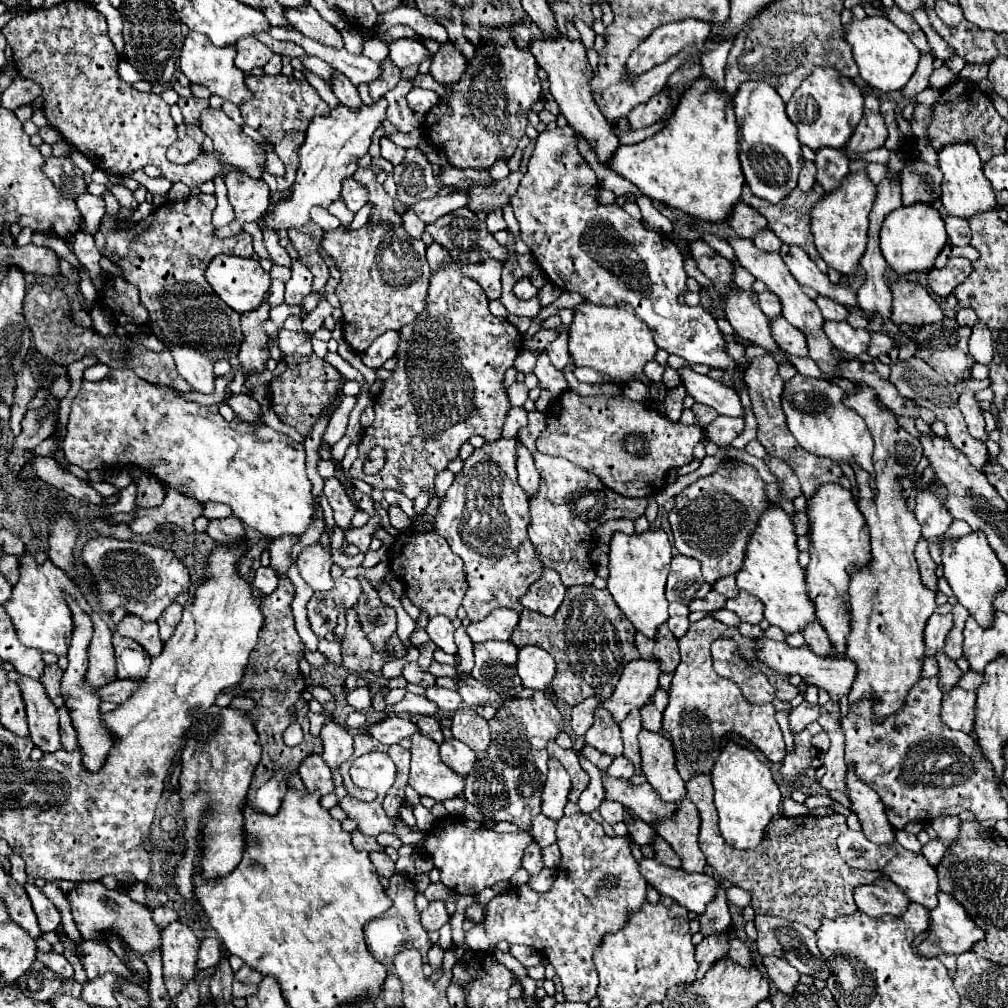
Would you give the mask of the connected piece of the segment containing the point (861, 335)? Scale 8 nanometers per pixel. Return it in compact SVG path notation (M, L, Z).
M826 321L824 331L836 349L852 357L858 357L868 351L870 333L866 329L854 329L846 321Z

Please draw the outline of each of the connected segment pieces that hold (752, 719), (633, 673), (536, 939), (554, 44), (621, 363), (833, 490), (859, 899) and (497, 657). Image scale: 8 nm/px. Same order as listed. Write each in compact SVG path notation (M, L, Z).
M712 617L690 623L688 633L678 639L682 661L676 667L672 677L672 687L668 691L670 703L664 711L662 731L672 741L674 755L676 755L676 769L684 781L696 775L710 775L714 763L718 761L720 747L710 747L708 731L714 741L720 741L726 733L738 733L746 741L754 743L772 763L780 763L786 753L782 731L774 719L776 715L774 705L772 703L766 703L760 707L750 705L748 701L744 701L736 683L714 673L712 657L708 649L716 639L732 639L738 645L738 649L742 649L744 657L750 657L750 645L754 645L754 641L742 637L736 627L726 627Z
M654 659L630 661L624 667L612 697L604 699L598 707L610 711L612 719L620 723L632 709L640 709L654 695L658 689L658 677L660 669Z
M580 813L574 817L562 817L562 821L558 821L556 835L562 861L550 891L536 893L530 889L530 885L520 885L510 887L508 893L492 897L484 905L484 921L476 923L466 933L464 941L472 951L490 951L498 945L498 941L534 947L554 965L556 975L560 977L560 983L564 987L562 993L566 995L566 1001L588 1003L592 997L596 997L598 989L598 971L592 961L594 951L602 945L602 939L608 933L616 933L618 929L622 929L628 923L630 915L642 907L642 903L646 901L648 883L638 869L638 861L632 857L628 841L624 837L608 837L602 825L592 821L590 815Z
M568 27L568 37L562 33L556 39L546 37L546 35L536 35L536 37L544 39L544 41L534 41L530 51L536 57L538 67L542 67L548 73L550 93L552 93L554 101L560 105L560 113L566 117L568 125L576 133L580 133L580 137L584 137L588 141L588 145L596 153L598 161L604 167L610 167L610 161L612 161L616 149L620 147L620 139L614 131L614 125L610 121L606 121L606 117L602 115L602 111L598 109L598 105L594 101L594 95L590 89L590 81L594 77L594 71L588 63L580 33L574 27Z
M588 301L576 307L574 321L570 323L568 349L574 367L590 367L620 385L634 381L634 377L644 371L644 365L652 361L658 351L648 325L638 321L638 317L630 313L630 309L600 307L590 305Z
M822 485L812 499L808 499L810 517L810 563L806 567L806 585L812 599L816 599L816 617L826 629L834 649L846 653L848 607L846 585L850 581L848 567L862 569L870 561L870 535L864 515L860 513L852 493L842 485Z
M882 877L878 883L872 885L860 885L854 891L854 901L858 909L870 917L882 915L900 917L910 905L906 893L902 893L902 889L898 889L898 885L894 885L886 877Z
M486 641L474 645L476 665L472 669L472 677L480 683L486 683L496 693L506 693L508 689L520 685L520 677L516 673L518 649L510 641Z

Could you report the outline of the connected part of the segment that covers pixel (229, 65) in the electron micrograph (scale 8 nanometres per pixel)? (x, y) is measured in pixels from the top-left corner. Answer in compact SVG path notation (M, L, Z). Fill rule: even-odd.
M192 31L192 33L188 33L184 47L180 51L180 71L188 77L190 83L204 85L212 95L218 95L224 101L242 105L252 99L252 93L244 85L244 73L234 65L234 53L236 53L236 49L222 49L222 47L210 45L210 41L206 41L206 37Z

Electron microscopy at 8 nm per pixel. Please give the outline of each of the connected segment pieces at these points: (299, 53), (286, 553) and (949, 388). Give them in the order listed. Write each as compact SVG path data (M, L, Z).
M256 33L256 39L266 43L278 55L288 55L288 57L296 57L296 59L304 59L306 57L306 51L300 45L292 43L292 41L276 41L268 33Z
M280 537L278 541L270 543L270 567L286 573L290 567L290 549L296 543L296 537Z
M912 357L910 361L896 361L892 365L892 375L890 375L890 381L894 383L894 387L898 389L898 393L902 397L908 397L908 399L914 399L918 405L930 409L938 421L942 421L946 427L948 427L948 439L952 441L952 445L956 449L960 449L968 461L976 467L976 469L984 469L984 465L988 463L988 449L982 441L970 437L968 429L966 429L966 421L958 409L958 393L954 389L952 383L948 383L940 373L936 373L928 363L924 363L922 359L918 357Z

